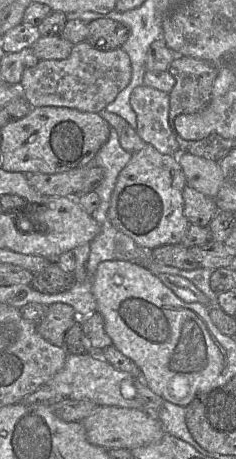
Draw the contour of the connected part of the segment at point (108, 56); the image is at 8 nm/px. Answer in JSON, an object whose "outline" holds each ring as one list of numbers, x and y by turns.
{"outline":[[85,40,74,45,65,59,39,60,35,66,26,69,19,86,31,108,55,106,99,113,114,101,130,78,131,62,127,53,121,48,101,51]]}

